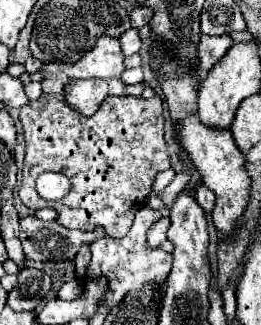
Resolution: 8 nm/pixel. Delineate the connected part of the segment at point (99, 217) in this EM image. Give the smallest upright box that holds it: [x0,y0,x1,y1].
[20,36,170,238]

